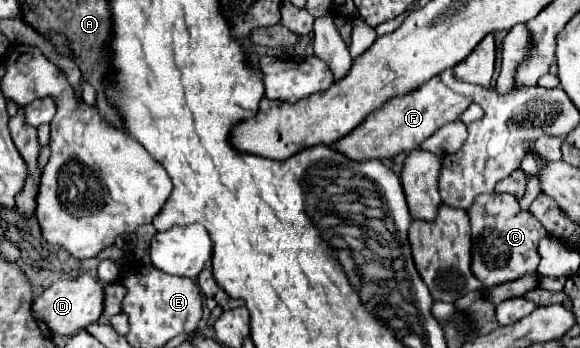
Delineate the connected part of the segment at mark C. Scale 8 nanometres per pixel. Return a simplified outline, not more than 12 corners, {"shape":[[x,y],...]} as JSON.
{"shape":[[512,194],[468,210],[486,288],[534,274],[546,228]]}

